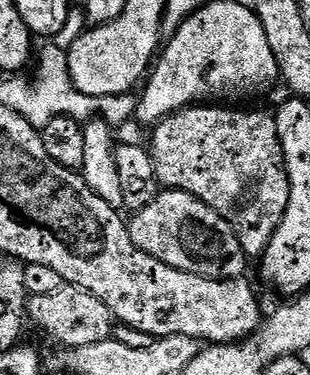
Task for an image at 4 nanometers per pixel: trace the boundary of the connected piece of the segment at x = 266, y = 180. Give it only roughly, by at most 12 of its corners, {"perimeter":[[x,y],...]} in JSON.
{"perimeter":[[181,109],[152,126],[157,182],[271,243],[291,196],[272,112]]}

